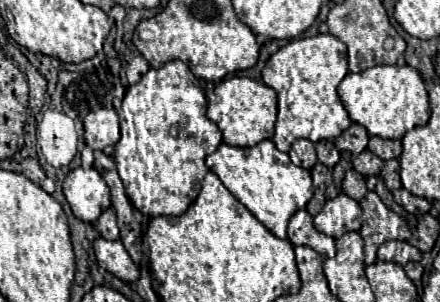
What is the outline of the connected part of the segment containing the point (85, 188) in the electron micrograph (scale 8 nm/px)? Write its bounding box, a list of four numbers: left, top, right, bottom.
[64,168,110,224]

